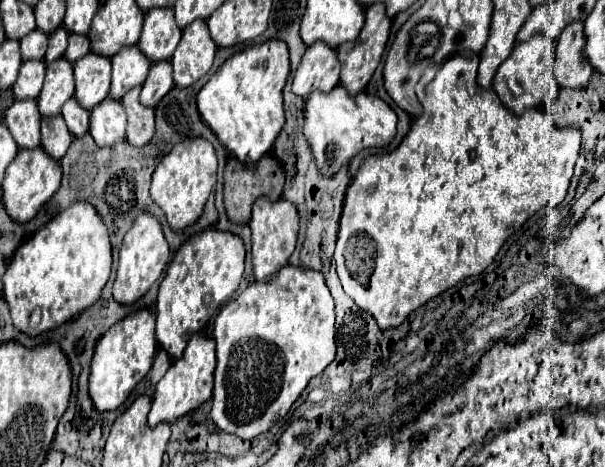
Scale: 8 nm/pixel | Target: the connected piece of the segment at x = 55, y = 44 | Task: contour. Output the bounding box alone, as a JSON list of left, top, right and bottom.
[45,27,69,63]

